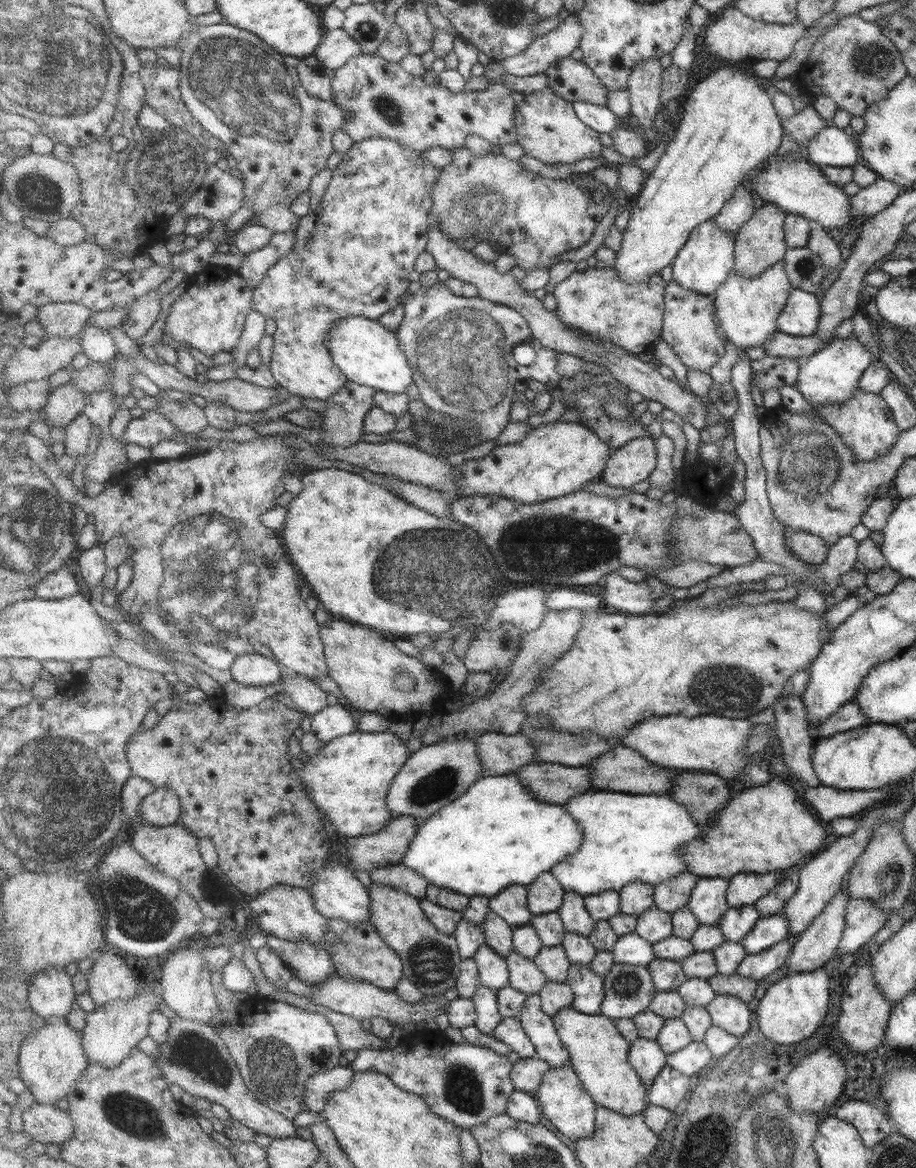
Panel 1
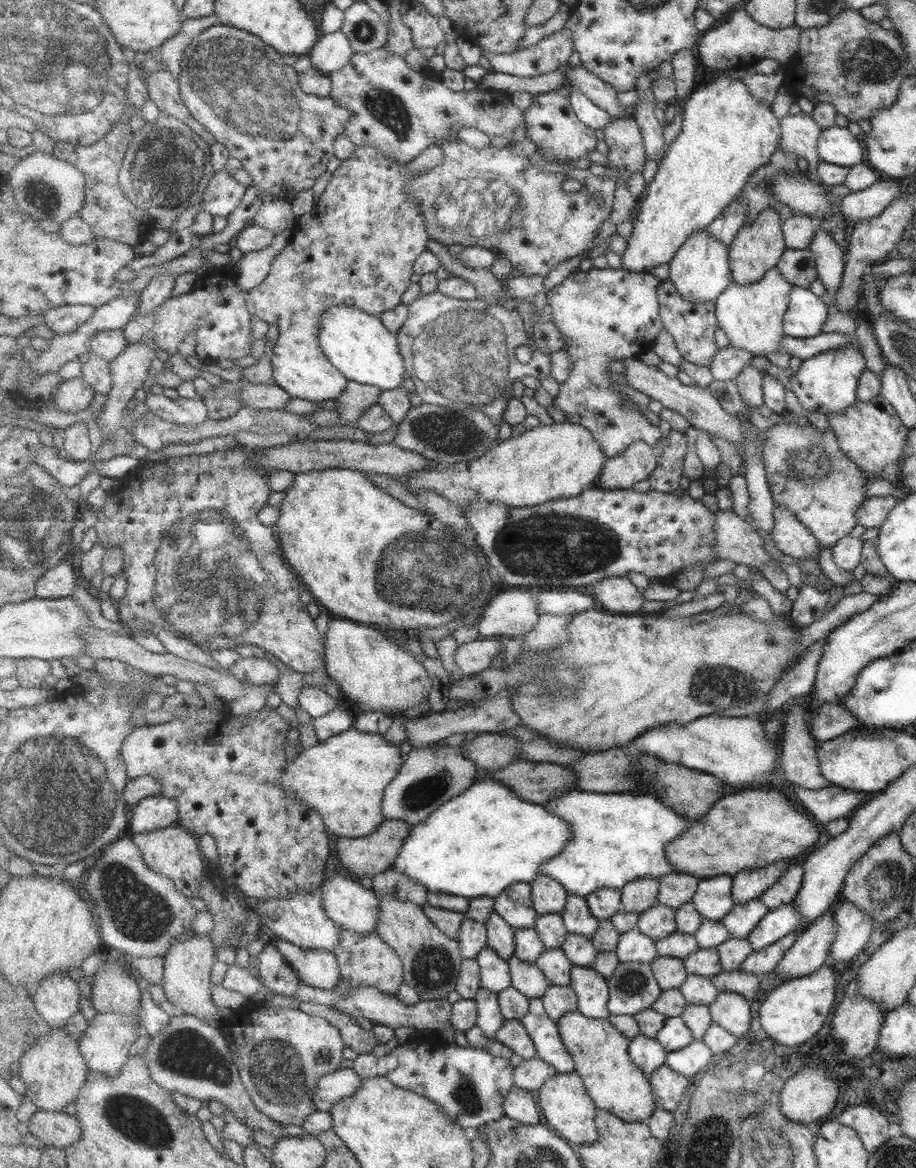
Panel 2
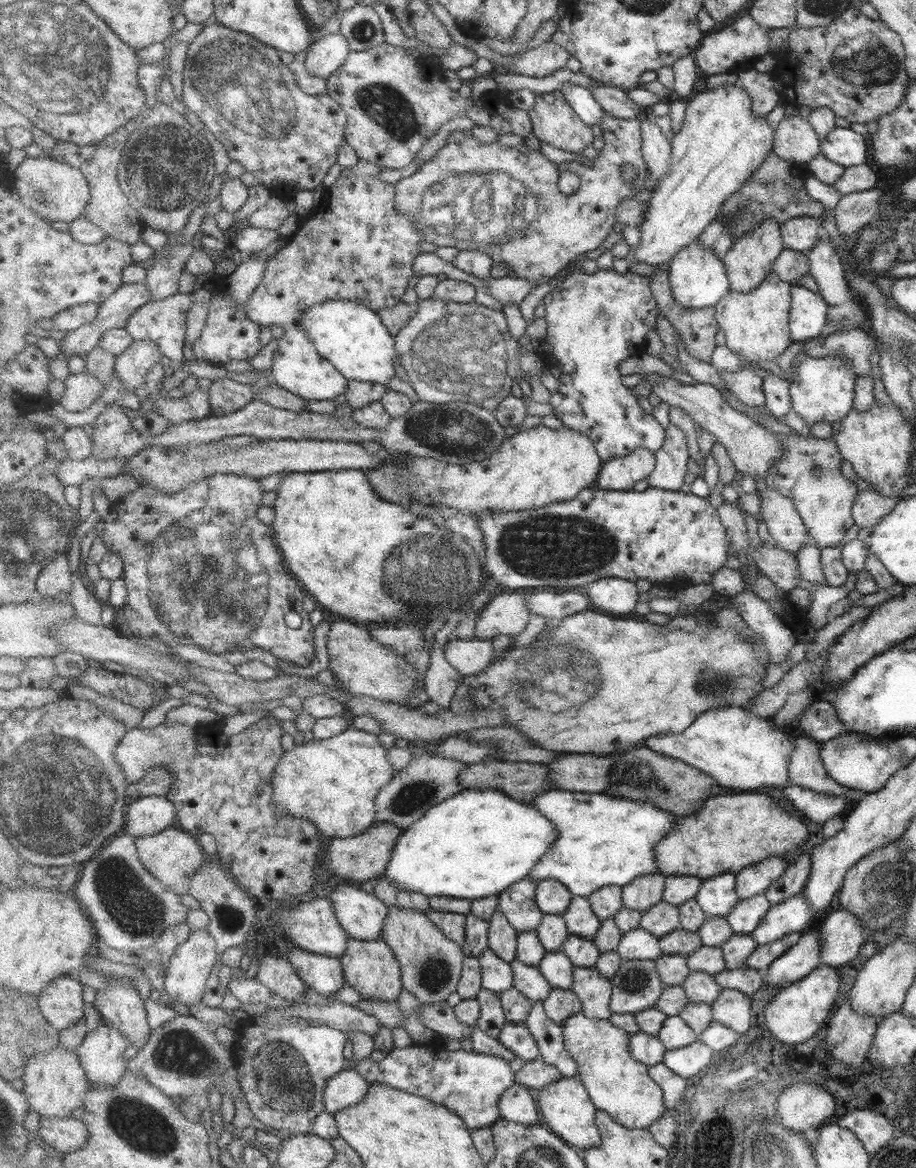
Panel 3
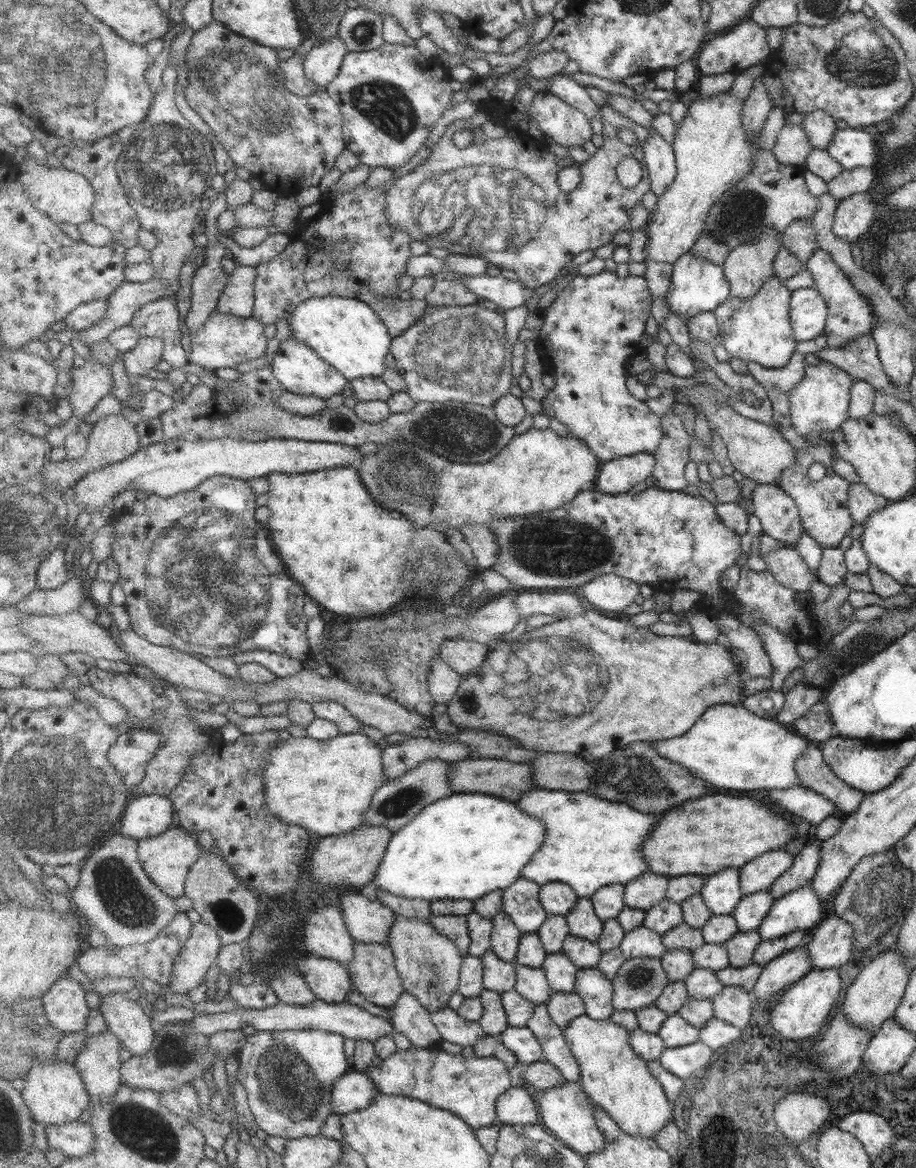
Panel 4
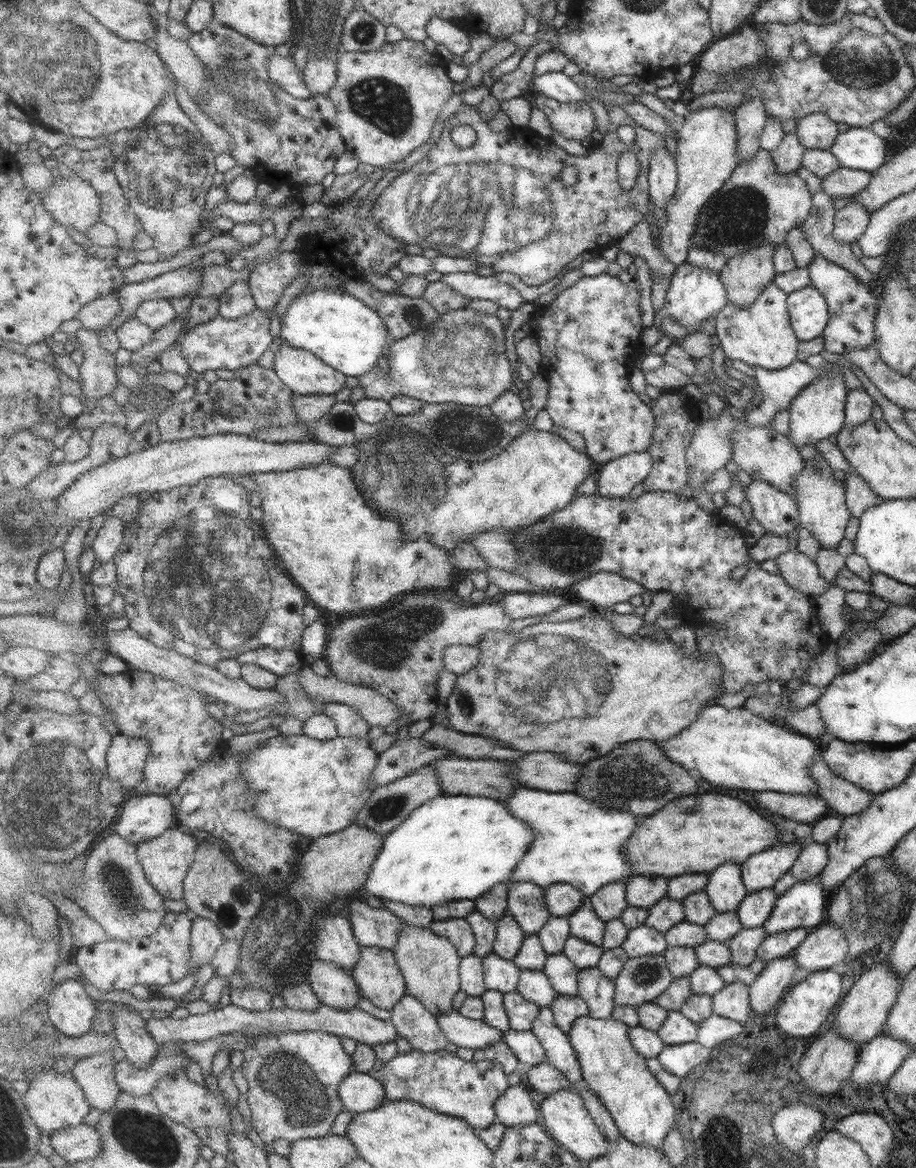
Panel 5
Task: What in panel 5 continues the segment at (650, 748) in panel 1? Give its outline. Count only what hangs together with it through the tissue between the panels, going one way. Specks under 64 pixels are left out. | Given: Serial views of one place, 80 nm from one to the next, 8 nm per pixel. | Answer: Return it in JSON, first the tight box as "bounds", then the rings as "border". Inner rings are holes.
{"bounds":[662,704,821,798],"border":[[[716,704],[708,706],[689,728],[667,740],[662,747],[671,761],[710,784],[727,789],[753,790],[753,794],[779,792],[819,798],[817,784],[807,773],[813,755],[821,754],[811,740],[785,732],[743,707],[727,710]]]}

